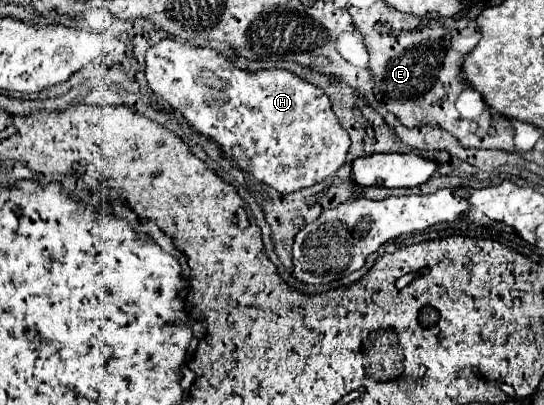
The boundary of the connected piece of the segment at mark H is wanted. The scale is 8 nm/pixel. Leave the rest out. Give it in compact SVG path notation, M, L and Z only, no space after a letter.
M166 37L150 48L145 60L150 89L182 113L196 131L212 137L224 149L224 155L234 159L242 171L252 173L276 191L294 193L310 187L324 181L344 165L350 137L332 111L332 101L318 85L308 83L296 73L288 69L262 69L254 73L242 71L226 55L214 49L194 47L172 37Z

